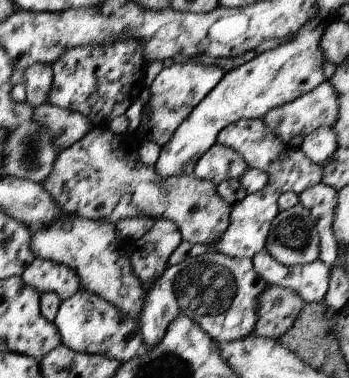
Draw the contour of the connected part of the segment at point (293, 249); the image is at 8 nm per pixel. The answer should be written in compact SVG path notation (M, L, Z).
M298 203L279 211L267 233L264 249L287 267L313 263L319 258L319 232L309 209Z

